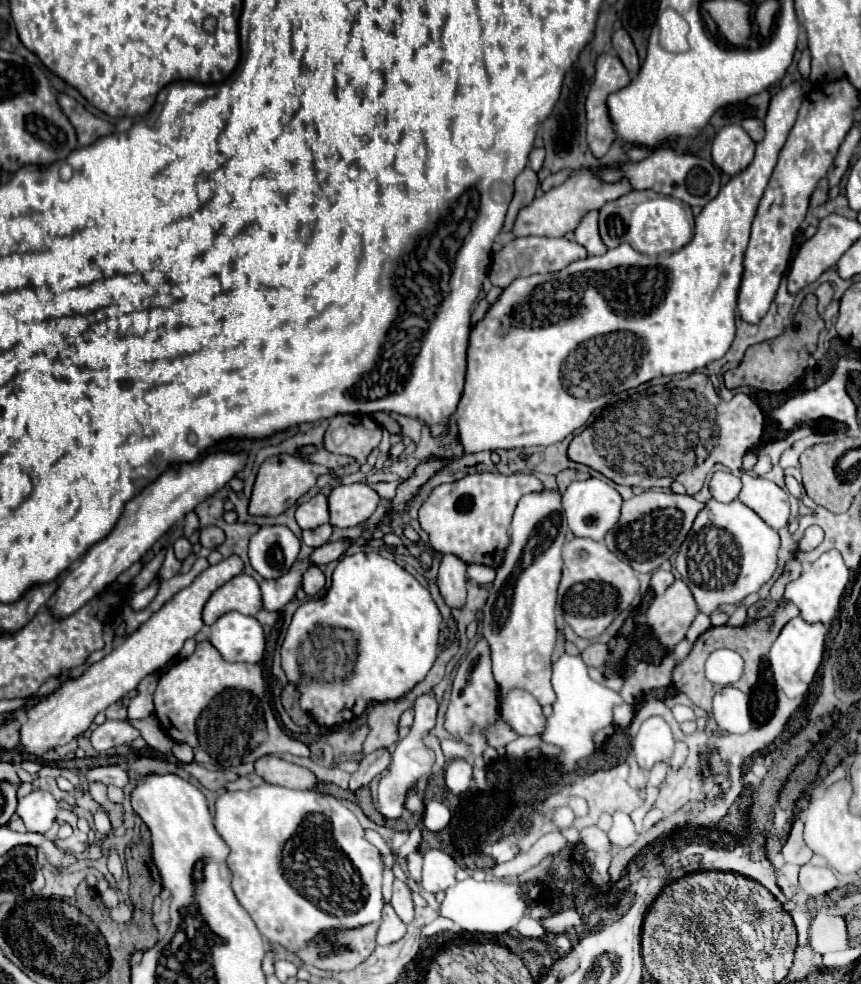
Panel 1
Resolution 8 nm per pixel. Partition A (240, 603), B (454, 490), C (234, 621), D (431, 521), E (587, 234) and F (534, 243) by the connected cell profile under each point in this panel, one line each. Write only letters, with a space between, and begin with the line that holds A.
A
B D
C
E
F

